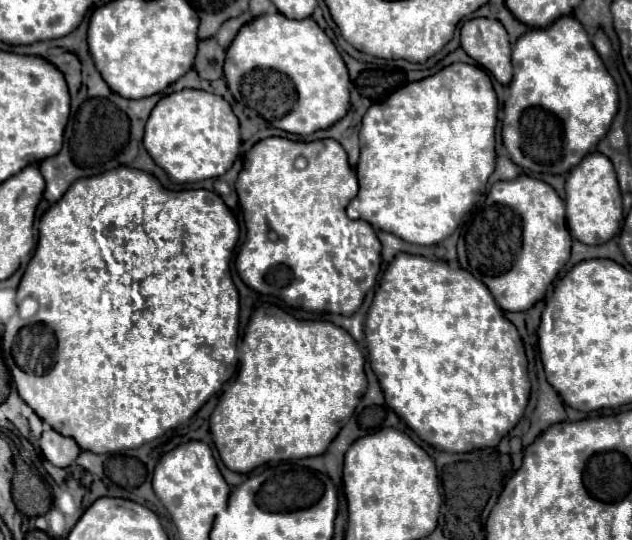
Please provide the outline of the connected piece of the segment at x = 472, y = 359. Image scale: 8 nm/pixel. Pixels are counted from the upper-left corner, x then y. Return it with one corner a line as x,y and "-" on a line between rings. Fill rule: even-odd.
398,254
388,265
380,277
379,284
374,294
374,302
368,310
366,318
366,340
368,340
368,356
374,374
380,380
380,386
384,390
386,404
430,446
440,446
446,452
472,452
476,448
486,448
492,444
498,444
504,434
508,434
518,420
524,414
524,408
528,404
530,396
530,380
528,376
528,360
524,352
524,342
516,330
516,326
506,320
502,308
494,302
492,294
488,292
486,284
476,280
468,270
462,268
450,268
444,260
430,260
424,256
412,256
412,254

